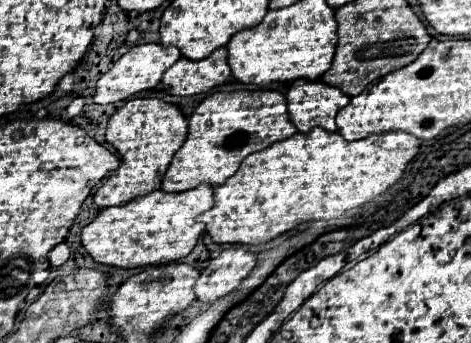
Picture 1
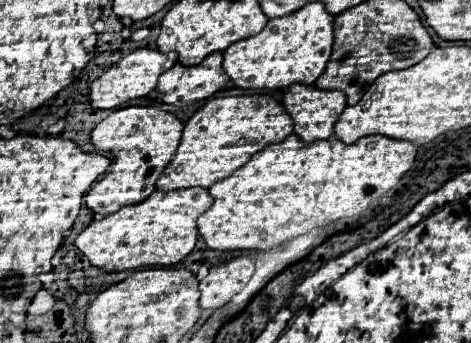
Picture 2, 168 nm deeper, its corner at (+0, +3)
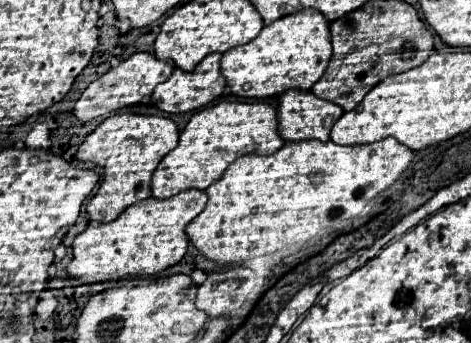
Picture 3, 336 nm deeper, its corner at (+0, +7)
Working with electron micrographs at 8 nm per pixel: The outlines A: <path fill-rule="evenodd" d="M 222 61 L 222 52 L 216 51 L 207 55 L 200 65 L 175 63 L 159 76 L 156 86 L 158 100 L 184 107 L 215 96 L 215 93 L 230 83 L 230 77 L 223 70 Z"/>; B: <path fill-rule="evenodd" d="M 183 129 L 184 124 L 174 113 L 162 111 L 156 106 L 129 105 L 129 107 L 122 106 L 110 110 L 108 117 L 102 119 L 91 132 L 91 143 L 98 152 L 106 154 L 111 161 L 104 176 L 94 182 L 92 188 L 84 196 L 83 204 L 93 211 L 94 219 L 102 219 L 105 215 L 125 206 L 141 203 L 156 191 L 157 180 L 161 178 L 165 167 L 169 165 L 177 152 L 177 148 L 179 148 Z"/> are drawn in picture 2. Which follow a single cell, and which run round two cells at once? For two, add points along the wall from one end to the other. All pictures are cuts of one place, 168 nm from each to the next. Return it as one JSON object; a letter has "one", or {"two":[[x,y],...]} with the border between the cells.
{"A":"one","B":"one"}

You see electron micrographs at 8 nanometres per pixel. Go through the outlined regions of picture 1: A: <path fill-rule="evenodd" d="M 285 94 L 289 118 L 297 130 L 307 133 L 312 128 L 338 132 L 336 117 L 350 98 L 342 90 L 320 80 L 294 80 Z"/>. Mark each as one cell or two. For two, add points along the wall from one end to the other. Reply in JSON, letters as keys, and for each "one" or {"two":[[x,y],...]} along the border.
{"A":"one"}

